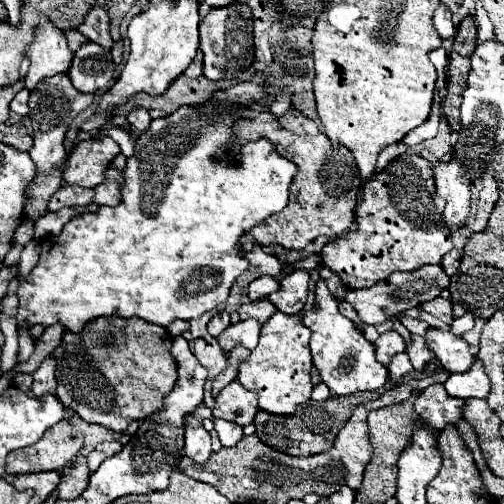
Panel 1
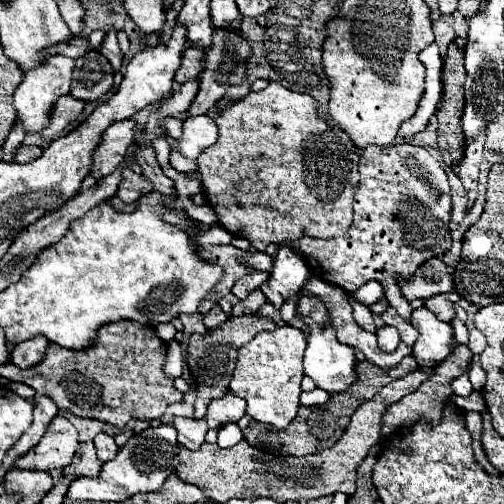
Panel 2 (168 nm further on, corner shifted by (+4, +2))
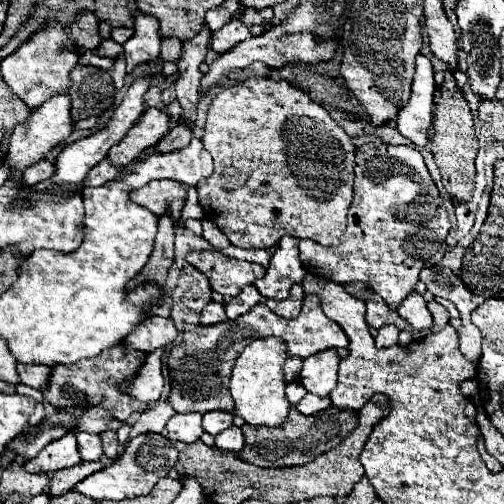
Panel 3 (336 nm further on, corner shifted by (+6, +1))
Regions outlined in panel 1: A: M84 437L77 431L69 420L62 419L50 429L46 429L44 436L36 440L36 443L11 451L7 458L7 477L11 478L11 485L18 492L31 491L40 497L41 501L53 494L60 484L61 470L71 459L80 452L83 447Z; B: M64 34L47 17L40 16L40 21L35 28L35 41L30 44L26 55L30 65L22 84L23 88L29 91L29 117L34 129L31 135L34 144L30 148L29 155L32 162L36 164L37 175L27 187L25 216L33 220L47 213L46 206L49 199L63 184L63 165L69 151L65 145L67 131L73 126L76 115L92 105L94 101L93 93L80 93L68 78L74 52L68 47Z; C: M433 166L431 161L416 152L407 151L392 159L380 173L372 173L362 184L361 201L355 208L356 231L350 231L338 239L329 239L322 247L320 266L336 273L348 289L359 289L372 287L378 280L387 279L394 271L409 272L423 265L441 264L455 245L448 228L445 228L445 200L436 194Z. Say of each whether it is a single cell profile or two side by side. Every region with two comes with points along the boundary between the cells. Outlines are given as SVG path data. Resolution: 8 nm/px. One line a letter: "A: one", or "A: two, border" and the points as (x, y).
A: two, border (59, 471), (26, 472), (16, 474), (11, 478)
B: two, border (67, 76), (62, 73), (49, 76), (29, 92)
C: one

